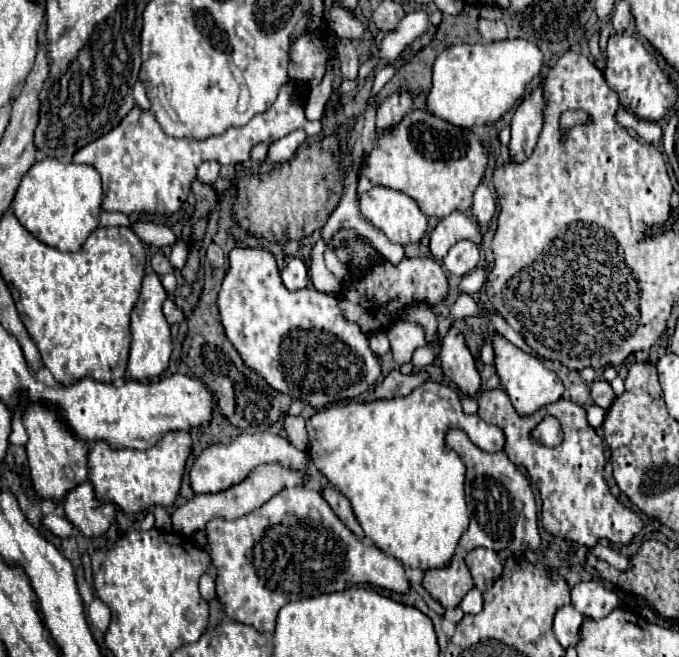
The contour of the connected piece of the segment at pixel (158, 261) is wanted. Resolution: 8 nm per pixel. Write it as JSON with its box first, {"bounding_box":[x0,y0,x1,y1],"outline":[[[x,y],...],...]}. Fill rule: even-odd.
{"bounding_box":[150,253,172,275],"outline":[[[160,253],[152,255],[152,259],[150,259],[150,265],[152,265],[154,273],[158,273],[158,275],[164,275],[164,273],[170,273],[170,271],[172,271],[172,265],[170,265],[170,261],[168,261],[164,255],[160,255]]]}

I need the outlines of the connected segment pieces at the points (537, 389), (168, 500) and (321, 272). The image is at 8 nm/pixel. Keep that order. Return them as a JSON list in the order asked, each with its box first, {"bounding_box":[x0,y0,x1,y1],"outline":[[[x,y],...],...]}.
[{"bounding_box":[492,335,564,415],"outline":[[[500,335],[494,337],[492,345],[494,345],[494,353],[496,353],[496,373],[502,381],[502,387],[506,389],[514,409],[518,411],[518,415],[532,415],[534,411],[538,411],[538,407],[556,403],[562,397],[564,385],[562,385],[560,377],[554,371],[550,371],[544,363],[540,363],[532,355],[520,351],[518,347],[514,347],[508,339],[504,339]]]},{"bounding_box":[88,431,192,515],"outline":[[[170,431],[154,447],[146,451],[110,449],[108,443],[94,443],[88,453],[88,481],[94,487],[96,499],[114,503],[128,515],[140,515],[154,505],[170,507],[180,491],[182,473],[190,455],[192,439],[188,431]]]},{"bounding_box":[309,238,341,294],"outline":[[[320,238],[312,250],[311,265],[309,273],[316,290],[326,294],[337,294],[341,285],[334,275],[326,268],[324,262],[324,251],[326,244]]]}]

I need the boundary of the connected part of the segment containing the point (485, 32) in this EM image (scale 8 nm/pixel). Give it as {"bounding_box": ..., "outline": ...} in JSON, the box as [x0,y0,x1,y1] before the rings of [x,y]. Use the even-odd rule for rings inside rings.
{"bounding_box":[478,19,506,43],"outline":[[[480,19],[478,21],[478,31],[480,31],[482,41],[486,41],[486,43],[494,43],[494,41],[504,41],[506,39],[506,25],[504,25],[504,21]]]}

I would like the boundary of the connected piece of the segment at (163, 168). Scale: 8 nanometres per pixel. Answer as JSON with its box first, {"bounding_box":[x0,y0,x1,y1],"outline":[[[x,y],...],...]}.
{"bounding_box":[74,81,322,213],"outline":[[[288,81],[280,87],[274,105],[250,119],[244,127],[230,127],[222,135],[208,139],[178,139],[168,137],[158,125],[156,117],[144,109],[132,109],[126,119],[110,133],[88,143],[74,155],[74,163],[94,167],[102,175],[104,211],[120,213],[176,213],[190,193],[190,185],[196,179],[196,171],[204,161],[218,161],[220,165],[236,165],[250,159],[250,149],[260,141],[276,141],[292,133],[298,127],[304,129],[310,138],[317,138],[322,131],[321,121],[308,121],[304,117],[304,91]]]}

